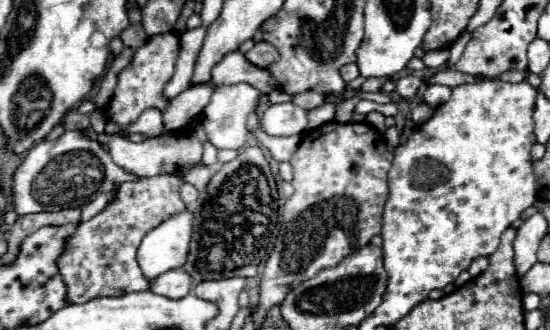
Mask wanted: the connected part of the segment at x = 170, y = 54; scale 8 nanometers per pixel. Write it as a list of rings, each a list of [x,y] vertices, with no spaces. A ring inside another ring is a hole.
[[[164,33],[164,35],[154,35],[150,37],[134,55],[132,63],[118,75],[118,85],[114,91],[114,97],[110,101],[112,111],[110,119],[128,125],[140,117],[140,113],[148,107],[156,107],[164,111],[168,107],[168,99],[164,97],[164,85],[172,79],[174,75],[174,63],[178,59],[180,51],[180,39],[174,33]]]

